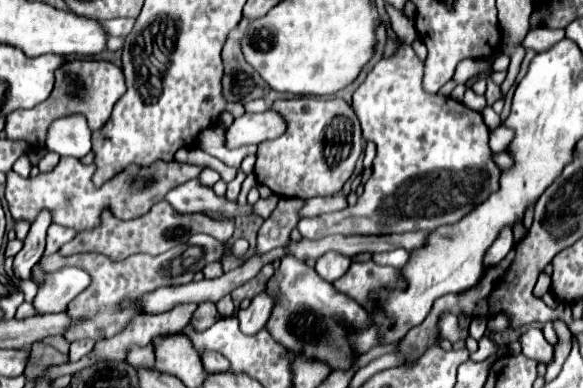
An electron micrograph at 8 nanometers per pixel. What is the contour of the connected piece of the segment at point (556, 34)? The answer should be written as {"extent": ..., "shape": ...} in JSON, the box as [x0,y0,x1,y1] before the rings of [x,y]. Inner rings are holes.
{"extent":[522,27,564,51],"shape":[[[538,27],[538,29],[530,29],[528,35],[524,37],[522,45],[524,47],[532,47],[534,51],[540,49],[548,49],[554,43],[558,43],[560,39],[564,39],[564,29],[548,29],[548,27]]]}

